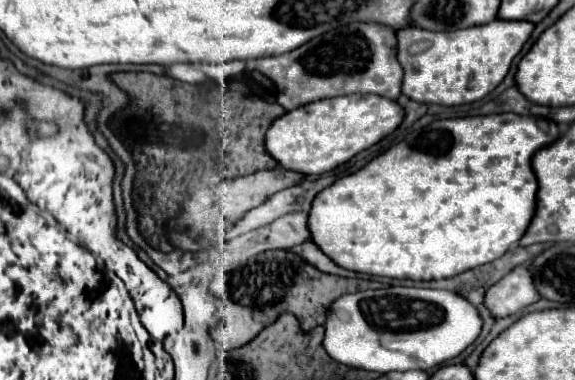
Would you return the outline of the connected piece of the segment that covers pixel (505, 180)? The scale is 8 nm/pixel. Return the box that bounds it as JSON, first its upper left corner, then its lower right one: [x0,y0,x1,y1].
[309,113,559,281]

